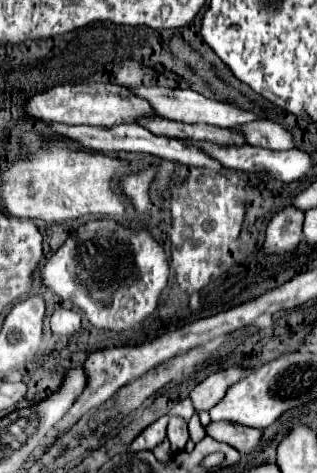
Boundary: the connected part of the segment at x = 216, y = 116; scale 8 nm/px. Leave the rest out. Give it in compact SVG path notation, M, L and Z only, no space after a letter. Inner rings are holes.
M135 86L129 90L131 90L131 94L147 100L157 116L163 116L169 120L179 120L179 122L187 122L187 124L203 122L203 124L211 124L211 126L219 126L219 128L231 128L237 124L257 120L257 116L253 112L245 112L233 104L227 104L227 102L205 98L203 94L189 90L189 88L181 90L181 88L165 88L165 86Z

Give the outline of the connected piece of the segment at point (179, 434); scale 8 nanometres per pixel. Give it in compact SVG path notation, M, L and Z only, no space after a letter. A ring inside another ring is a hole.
M171 416L169 418L169 426L167 426L167 438L171 442L171 450L179 452L185 448L185 442L189 440L189 432L187 432L187 420L183 420L181 416Z

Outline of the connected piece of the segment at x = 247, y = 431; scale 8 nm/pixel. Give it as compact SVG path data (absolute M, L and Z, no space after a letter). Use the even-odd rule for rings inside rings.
M211 422L209 426L205 426L205 434L217 442L225 442L237 448L239 452L251 452L261 440L259 430L233 422Z

